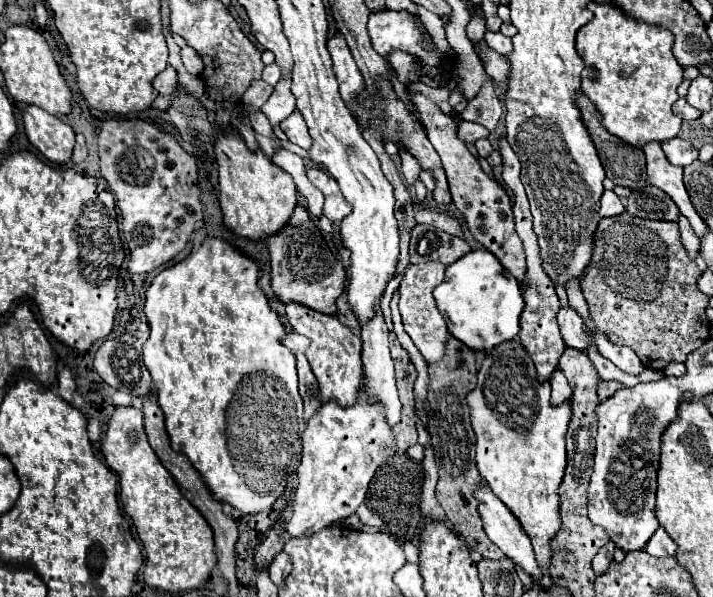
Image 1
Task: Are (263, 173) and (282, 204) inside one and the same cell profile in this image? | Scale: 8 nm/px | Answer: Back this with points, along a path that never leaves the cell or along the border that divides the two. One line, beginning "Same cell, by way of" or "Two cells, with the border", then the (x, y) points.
Same cell, by way of (268, 195)

